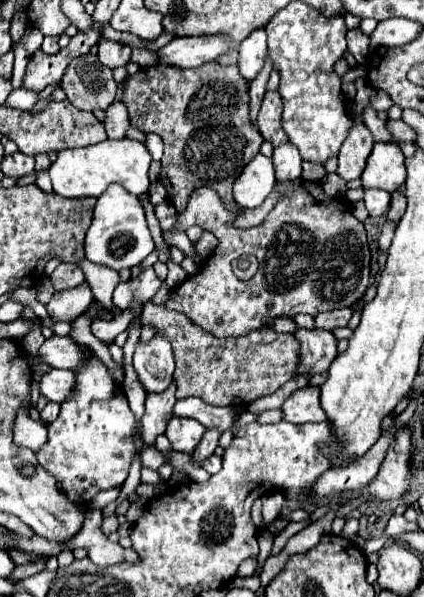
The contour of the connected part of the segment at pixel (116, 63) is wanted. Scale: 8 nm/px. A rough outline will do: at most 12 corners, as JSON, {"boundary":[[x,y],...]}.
{"boundary":[[101,37],[99,61],[115,69],[129,63],[131,47]]}

